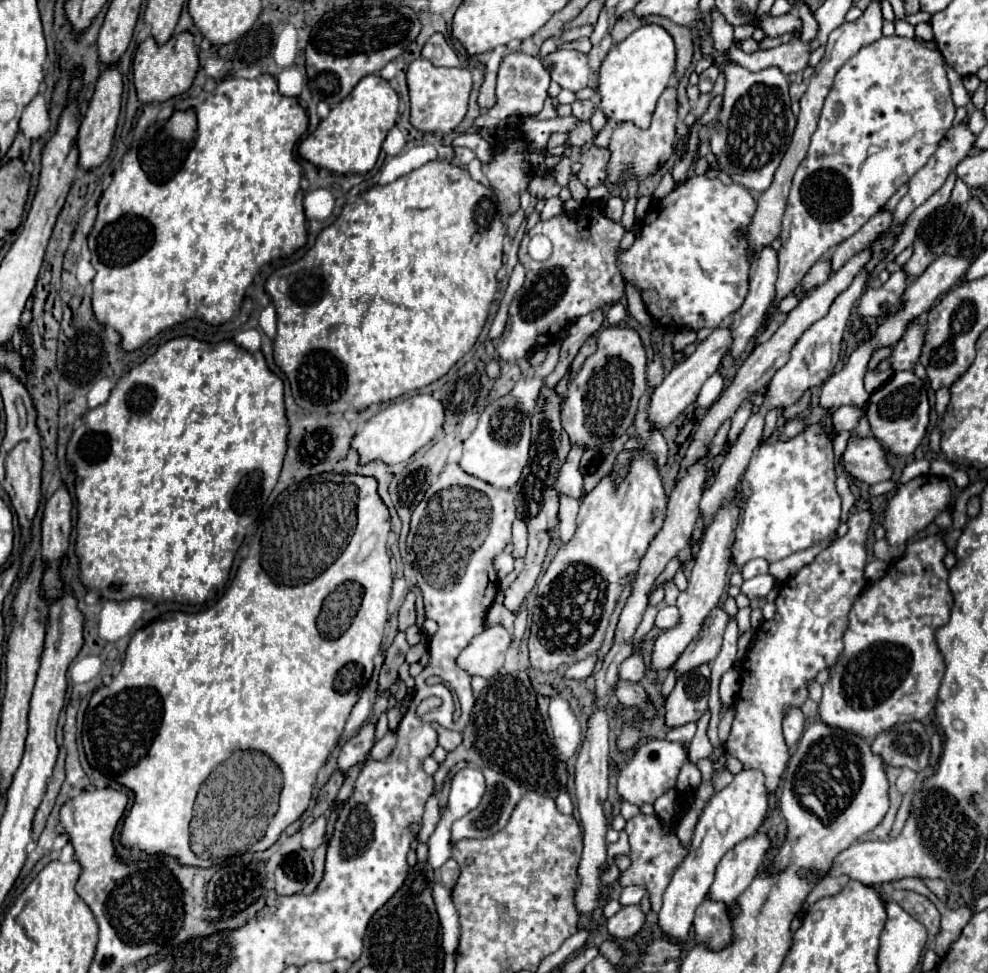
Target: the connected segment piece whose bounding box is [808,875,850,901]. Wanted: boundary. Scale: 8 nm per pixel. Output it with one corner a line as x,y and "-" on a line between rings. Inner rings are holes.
840,875
840,877
824,877
824,879
820,879
820,881
816,883
816,887
810,891
808,901
818,901
818,899
824,899
824,897
838,895
848,881
850,881
850,879
848,879
846,875

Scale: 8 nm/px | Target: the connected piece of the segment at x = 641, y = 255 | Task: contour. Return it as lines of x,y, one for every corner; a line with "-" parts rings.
694,175
676,185
670,195
656,201
644,217
642,229
628,251
618,253
618,267
626,281
634,283
644,299
648,313
668,329
690,327
694,331
702,327
718,327
720,321
740,309
748,293
748,271
752,255
748,243
740,233
756,211
756,201
750,191
738,183
724,185
720,179
708,179
706,175

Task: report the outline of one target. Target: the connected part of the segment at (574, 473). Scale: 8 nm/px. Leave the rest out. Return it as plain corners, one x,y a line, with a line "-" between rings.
572,447
568,453
568,459
562,467
562,473
556,481
556,491
558,495
570,495
574,499
582,497
582,475
580,475
580,457
582,457
584,449
582,447

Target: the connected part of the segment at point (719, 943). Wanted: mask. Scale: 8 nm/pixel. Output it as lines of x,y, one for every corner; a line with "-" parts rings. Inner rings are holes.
704,899
704,903
696,909
694,919
694,941
696,945
706,945
712,951
720,951
732,943
732,927
726,915
724,903
714,903

